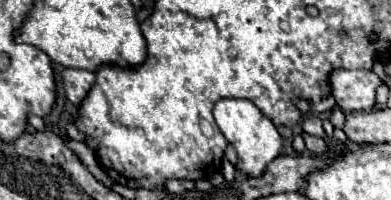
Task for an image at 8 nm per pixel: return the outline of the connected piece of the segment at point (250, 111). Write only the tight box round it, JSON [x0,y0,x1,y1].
[214,98,282,176]

